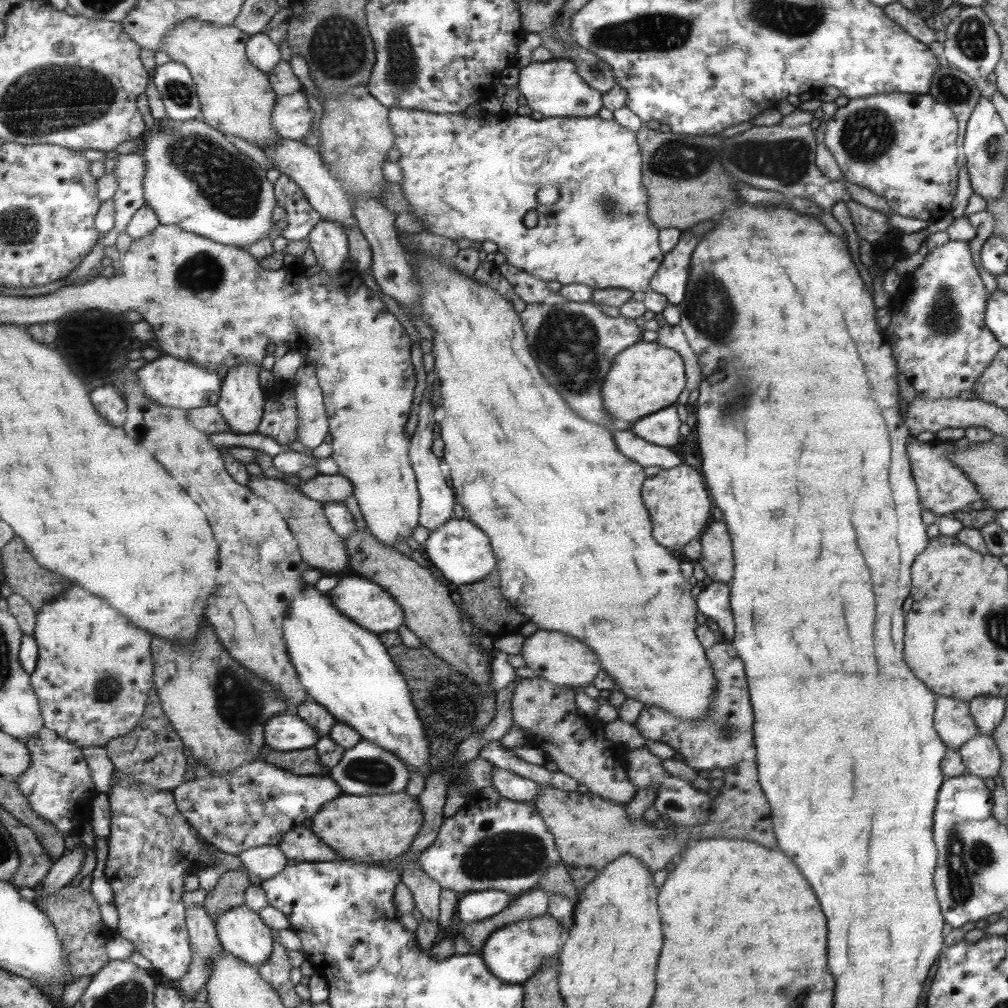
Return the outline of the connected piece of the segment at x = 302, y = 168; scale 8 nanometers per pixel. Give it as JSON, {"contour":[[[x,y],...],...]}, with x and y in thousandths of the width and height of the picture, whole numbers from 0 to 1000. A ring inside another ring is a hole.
{"contour":[[[289,138],[275,139],[275,145],[256,145],[271,163],[269,167],[275,166],[278,172],[287,176],[301,191],[305,200],[313,210],[316,211],[316,218],[335,221],[337,224],[353,224],[351,208],[347,200],[344,199],[343,192],[336,185],[332,175],[324,168],[322,161],[318,160],[318,154],[310,146],[290,140]]]}

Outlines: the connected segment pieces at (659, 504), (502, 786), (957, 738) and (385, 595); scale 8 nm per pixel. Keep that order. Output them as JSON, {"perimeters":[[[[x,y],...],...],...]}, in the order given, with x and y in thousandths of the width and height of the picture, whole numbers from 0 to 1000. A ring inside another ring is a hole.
{"perimeters":[[[[680,461],[652,468],[638,478],[638,498],[646,506],[646,518],[650,518],[650,538],[658,538],[664,546],[677,546],[686,536],[689,536],[703,514],[703,490],[695,480],[693,468]]],[[[492,761],[488,762],[487,777],[489,783],[499,792],[508,793],[511,796],[527,797],[534,786],[534,780],[531,776]]],[[[934,689],[930,690],[925,718],[939,743],[947,746],[971,727],[969,718],[963,712],[961,698]]],[[[348,569],[334,576],[334,580],[326,587],[328,597],[345,614],[355,618],[356,622],[368,626],[370,629],[387,628],[399,623],[403,613],[400,609],[400,603],[396,601],[391,591],[382,583],[370,578],[365,574],[359,574],[356,571]]]]}

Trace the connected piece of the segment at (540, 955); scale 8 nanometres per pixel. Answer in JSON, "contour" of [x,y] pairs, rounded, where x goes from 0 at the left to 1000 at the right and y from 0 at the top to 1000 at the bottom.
{"contour":[[[541,906],[528,912],[513,914],[493,923],[489,923],[483,933],[477,938],[474,946],[477,947],[479,954],[482,955],[483,962],[491,970],[500,975],[511,975],[517,977],[527,966],[535,962],[539,954],[542,954],[555,944],[555,933],[560,926],[559,920],[551,914],[547,908]]]}

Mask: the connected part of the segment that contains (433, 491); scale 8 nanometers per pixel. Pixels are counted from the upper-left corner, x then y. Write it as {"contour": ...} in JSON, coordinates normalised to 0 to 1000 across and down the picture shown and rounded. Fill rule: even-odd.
{"contour":[[[428,384],[422,385],[420,388],[419,398],[416,403],[415,418],[408,437],[406,437],[406,459],[408,465],[411,466],[411,473],[415,474],[415,487],[416,487],[416,521],[423,524],[426,528],[434,525],[437,520],[445,516],[448,511],[449,500],[452,499],[449,487],[441,473],[436,467],[436,456],[428,448],[428,438],[430,437],[430,425],[434,421],[430,416],[432,406],[428,398],[428,392],[432,391],[432,387]]]}

